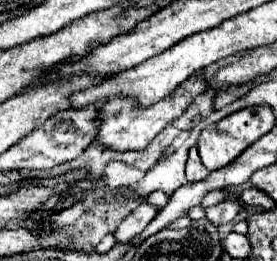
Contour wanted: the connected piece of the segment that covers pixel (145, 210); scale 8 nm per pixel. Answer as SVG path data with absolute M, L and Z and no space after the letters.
M141 202L113 232L115 242L117 244L129 244L137 234L141 234L145 230L145 226L155 218L157 210L153 206L149 206L147 202Z

